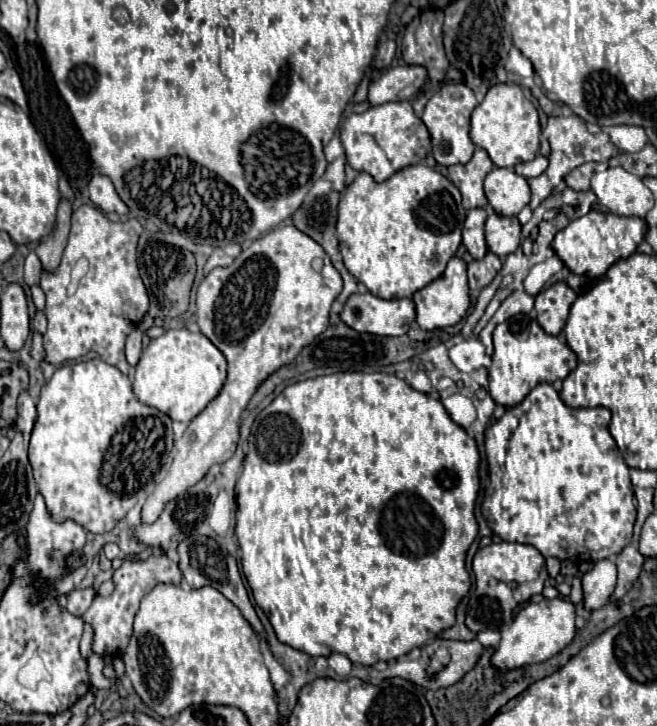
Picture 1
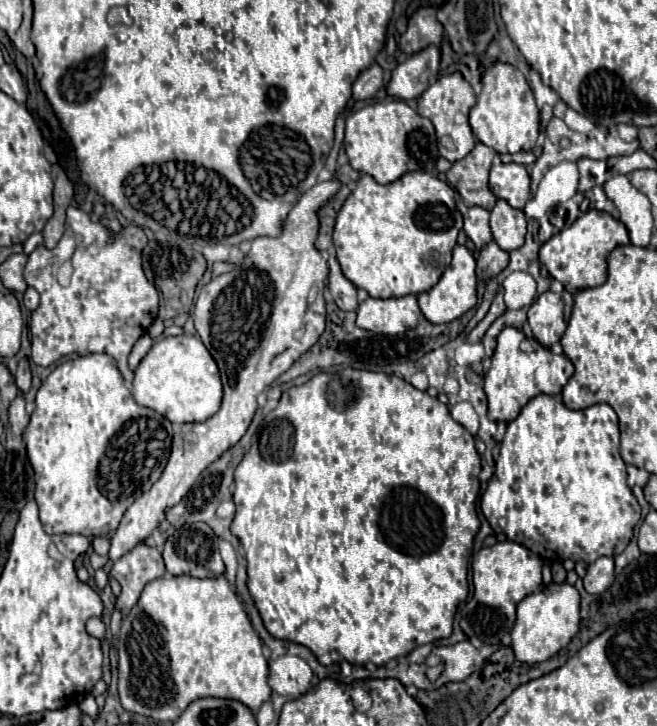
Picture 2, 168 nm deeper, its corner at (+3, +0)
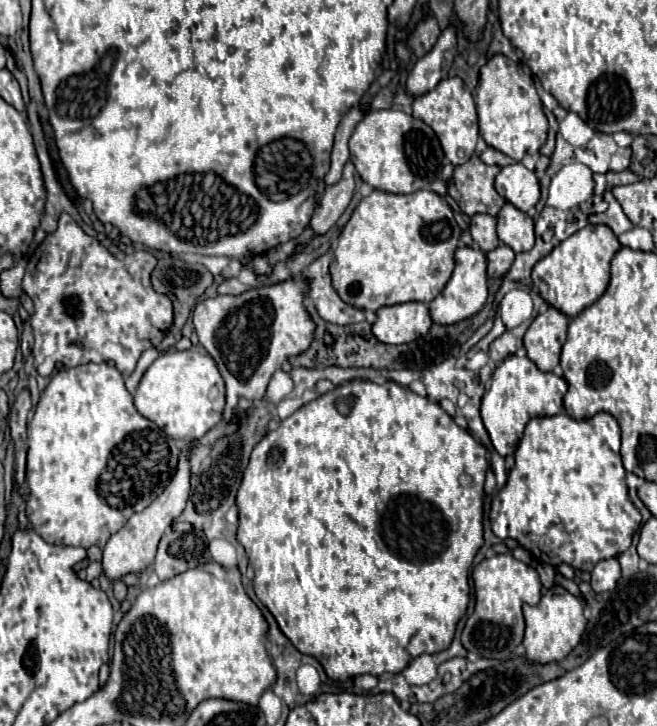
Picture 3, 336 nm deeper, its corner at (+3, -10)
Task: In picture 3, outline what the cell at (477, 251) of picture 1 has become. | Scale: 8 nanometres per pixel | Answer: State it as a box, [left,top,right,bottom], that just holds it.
[470,213,498,251]

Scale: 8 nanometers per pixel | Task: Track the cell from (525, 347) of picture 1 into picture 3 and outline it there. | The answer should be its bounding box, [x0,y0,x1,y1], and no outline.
[482,355,566,457]

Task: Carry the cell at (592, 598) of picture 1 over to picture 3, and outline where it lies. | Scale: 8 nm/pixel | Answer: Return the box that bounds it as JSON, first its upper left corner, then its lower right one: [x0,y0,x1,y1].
[590,557,620,593]

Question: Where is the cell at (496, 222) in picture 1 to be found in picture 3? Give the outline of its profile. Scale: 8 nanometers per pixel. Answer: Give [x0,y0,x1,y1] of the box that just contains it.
[498,203,536,253]

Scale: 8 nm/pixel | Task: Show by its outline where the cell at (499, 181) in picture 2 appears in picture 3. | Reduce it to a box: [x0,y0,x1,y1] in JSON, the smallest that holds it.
[496,163,540,211]

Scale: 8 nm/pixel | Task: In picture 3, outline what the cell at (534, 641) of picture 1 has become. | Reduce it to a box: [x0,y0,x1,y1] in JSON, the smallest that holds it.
[524,585,588,663]

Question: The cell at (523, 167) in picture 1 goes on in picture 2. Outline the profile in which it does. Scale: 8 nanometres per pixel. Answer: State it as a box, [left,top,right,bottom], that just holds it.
[500,151,536,165]

